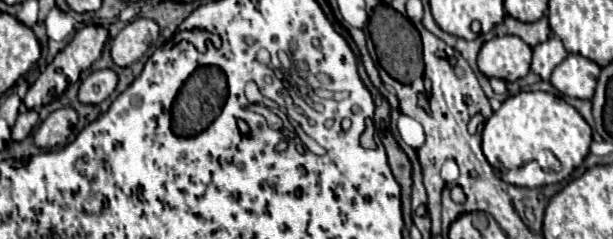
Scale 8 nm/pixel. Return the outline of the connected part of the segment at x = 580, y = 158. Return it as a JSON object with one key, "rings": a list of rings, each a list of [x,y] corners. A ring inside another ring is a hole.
{"rings":[[[520,92],[516,96],[510,96],[506,102],[502,102],[500,110],[496,110],[486,120],[482,130],[482,150],[490,166],[494,168],[494,174],[512,186],[524,188],[542,188],[568,178],[584,162],[590,142],[592,128],[576,112],[576,108],[548,92]]]}

